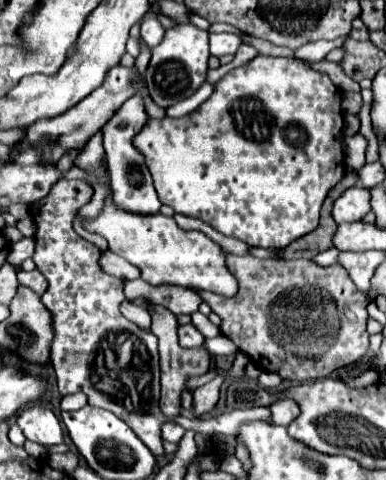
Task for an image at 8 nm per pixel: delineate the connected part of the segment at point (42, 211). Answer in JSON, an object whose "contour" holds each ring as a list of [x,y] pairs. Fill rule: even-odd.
{"contour":[[[61,179],[57,181],[57,185],[51,189],[47,197],[33,203],[31,207],[33,221],[37,227],[33,261],[49,283],[41,301],[53,313],[55,339],[51,343],[51,365],[57,373],[61,395],[83,391],[87,395],[89,405],[97,405],[101,409],[109,409],[111,413],[117,413],[117,417],[121,417],[133,429],[133,433],[137,433],[137,437],[141,437],[141,441],[145,441],[145,445],[149,445],[149,449],[153,449],[153,453],[159,457],[163,455],[161,425],[169,419],[159,411],[157,337],[149,331],[141,331],[135,323],[129,323],[121,315],[119,305],[125,301],[123,279],[111,277],[101,271],[97,263],[101,257],[101,249],[95,243],[79,237],[71,225],[73,217],[85,203],[89,203],[91,195],[93,195],[93,187],[87,181]]]}

